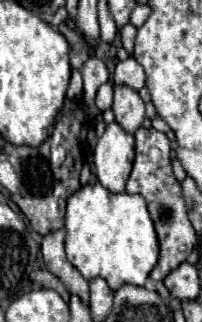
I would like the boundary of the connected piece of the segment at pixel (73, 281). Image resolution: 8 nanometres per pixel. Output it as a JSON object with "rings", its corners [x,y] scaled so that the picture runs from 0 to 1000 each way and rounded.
{"rings":[[[267,714],[208,739],[208,801],[228,814],[228,832],[277,851],[327,894],[396,919],[416,944],[436,944],[436,876],[406,863],[406,851],[337,814],[327,783],[317,783],[317,733],[327,714]]]}

